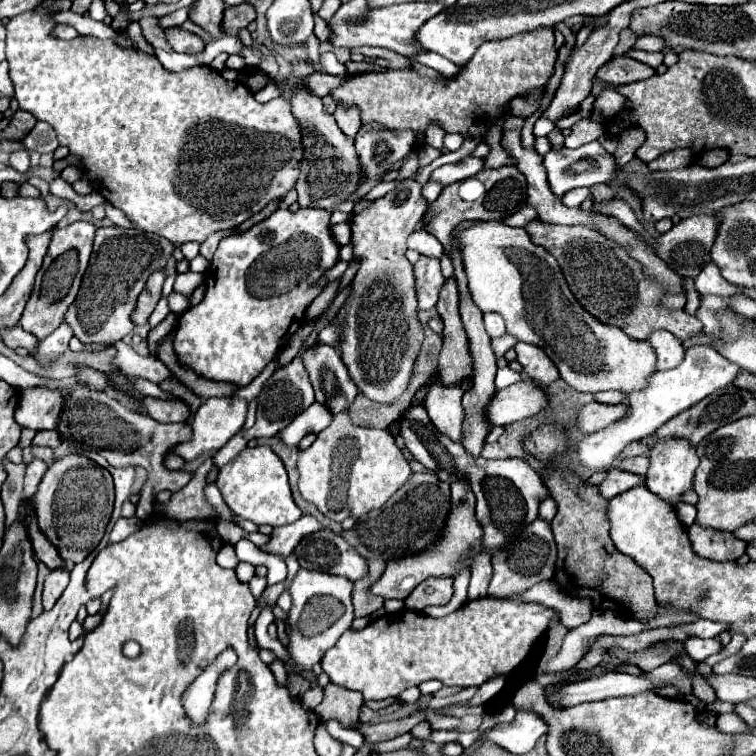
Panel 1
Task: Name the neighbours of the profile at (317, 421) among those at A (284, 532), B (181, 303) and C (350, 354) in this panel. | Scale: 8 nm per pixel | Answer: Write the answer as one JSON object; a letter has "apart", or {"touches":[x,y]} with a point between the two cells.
{"A":"apart","B":"apart","C":"apart"}

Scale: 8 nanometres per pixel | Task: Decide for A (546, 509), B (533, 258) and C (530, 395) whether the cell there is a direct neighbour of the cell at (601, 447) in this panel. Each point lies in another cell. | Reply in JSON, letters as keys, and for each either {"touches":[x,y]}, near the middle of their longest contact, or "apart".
{"A":"apart","B":{"touches":[646,385]},"C":"apart"}

